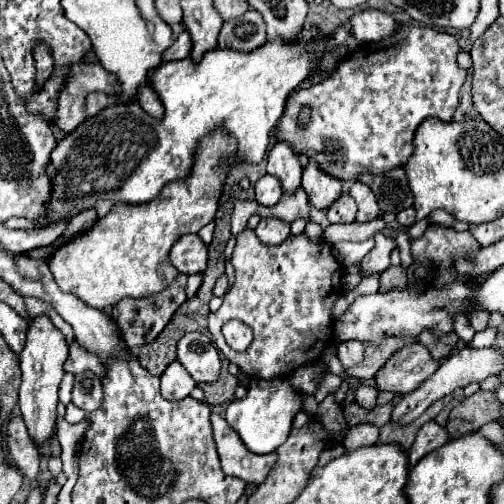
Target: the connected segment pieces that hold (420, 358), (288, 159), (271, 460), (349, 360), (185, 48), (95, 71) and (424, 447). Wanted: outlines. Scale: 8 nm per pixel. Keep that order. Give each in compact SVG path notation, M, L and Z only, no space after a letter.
M408 344L376 372L376 390L378 392L394 392L394 394L408 394L420 386L428 376L436 372L440 362L436 362L430 350L420 344Z
M276 142L276 146L268 152L268 174L282 182L284 194L292 194L300 188L302 164L286 142Z
M210 414L210 424L224 474L242 478L250 484L262 484L272 466L276 466L276 452L264 456L252 454L220 414Z
M356 340L342 342L338 346L338 358L340 358L340 362L342 362L344 368L356 366L364 358L364 344L362 342L356 342Z
M182 32L174 40L174 44L164 52L164 62L174 62L174 60L180 60L180 58L188 58L190 56L190 50L192 50L190 34L188 32Z
M80 60L76 66L68 68L68 86L60 90L54 126L58 126L64 134L76 130L87 117L86 94L94 90L114 96L120 90L120 84L114 74L108 74L96 62Z
M430 420L430 422L426 422L420 430L418 430L418 434L416 434L416 440L414 440L414 444L412 444L412 448L410 448L410 468L420 460L420 458L424 458L426 454L430 454L432 450L436 450L436 448L440 448L440 446L444 446L448 442L448 432L446 432L446 428L444 426L440 426L440 424L436 424L434 420Z

